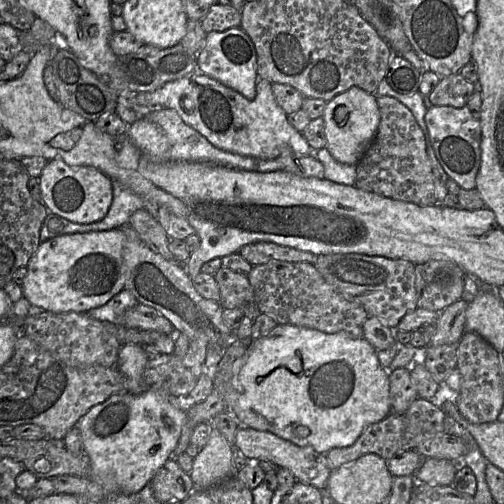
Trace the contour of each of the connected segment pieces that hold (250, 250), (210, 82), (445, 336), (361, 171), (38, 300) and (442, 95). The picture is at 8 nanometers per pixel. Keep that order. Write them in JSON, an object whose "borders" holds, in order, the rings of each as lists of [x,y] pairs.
{"borders":[[[[255,242],[244,245],[238,252],[252,266],[266,264],[271,260],[315,263],[319,255],[273,242]]],[[[195,72],[166,83],[152,92],[136,93],[138,104],[148,108],[174,109],[183,121],[205,136],[214,146],[227,152],[272,160],[279,156],[314,155],[303,134],[287,119],[287,114],[275,100],[271,83],[257,79],[256,97],[249,100],[219,81]]],[[[463,298],[446,307],[439,313],[435,332],[428,346],[444,344],[457,345],[465,332],[465,313],[468,302]]],[[[378,95],[376,97],[380,123],[375,138],[356,165],[355,187],[419,206],[437,204],[433,173],[426,152],[423,131],[405,105],[392,97]]],[[[120,229],[64,234],[41,242],[27,265],[23,296],[44,311],[87,313],[107,303],[126,285]]],[[[458,72],[441,77],[438,85],[428,94],[432,106],[451,106],[462,108],[467,105],[476,85],[466,81]]]]}

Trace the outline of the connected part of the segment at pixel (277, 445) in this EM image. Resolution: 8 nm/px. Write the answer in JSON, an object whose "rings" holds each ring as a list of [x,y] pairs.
{"rings":[[[239,428],[236,431],[234,448],[239,449],[249,461],[268,460],[288,469],[298,482],[317,489],[327,487],[332,472],[326,454],[317,453],[312,447],[300,447],[268,431]]]}

